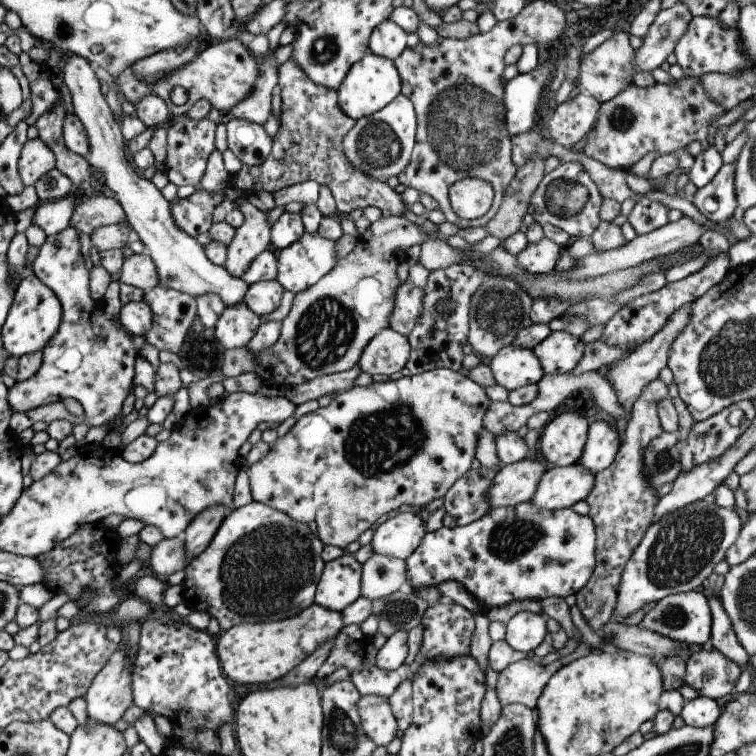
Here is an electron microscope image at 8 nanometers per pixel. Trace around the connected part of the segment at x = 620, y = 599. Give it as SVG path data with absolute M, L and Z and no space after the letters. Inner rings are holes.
M704 498L653 521L620 574L614 614L625 617L667 595L700 590L713 566L737 538L739 526L739 517L732 508L721 508Z

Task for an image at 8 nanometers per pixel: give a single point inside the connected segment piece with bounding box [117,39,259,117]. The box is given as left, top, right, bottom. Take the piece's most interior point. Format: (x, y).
(223, 73)

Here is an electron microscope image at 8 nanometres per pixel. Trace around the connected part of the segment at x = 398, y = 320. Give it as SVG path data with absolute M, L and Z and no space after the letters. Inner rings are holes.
M408 280L399 283L394 292L394 307L390 312L387 327L406 337L420 315L423 293L423 290Z

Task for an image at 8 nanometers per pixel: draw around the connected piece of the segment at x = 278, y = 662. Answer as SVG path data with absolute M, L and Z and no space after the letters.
M318 604L286 619L243 623L219 633L214 645L221 670L231 684L267 684L286 675L319 645L331 641L343 626L342 614Z

